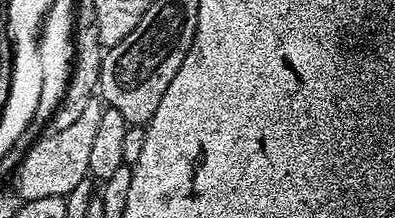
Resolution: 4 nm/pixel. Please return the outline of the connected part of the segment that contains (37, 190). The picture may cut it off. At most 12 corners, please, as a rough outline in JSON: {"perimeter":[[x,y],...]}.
{"perimeter":[[104,108],[40,137],[17,170],[23,201],[66,197],[89,176]]}

